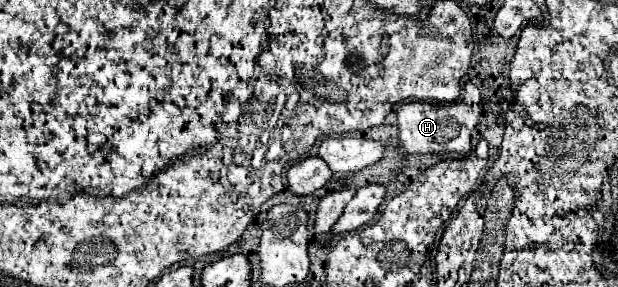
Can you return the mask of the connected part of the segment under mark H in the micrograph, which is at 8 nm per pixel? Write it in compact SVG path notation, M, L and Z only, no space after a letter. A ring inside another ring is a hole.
M467 82L463 86L463 94L453 104L435 104L435 102L409 102L401 104L397 110L399 120L399 136L401 144L407 152L459 152L467 154L471 150L471 132L481 118L481 100L479 89ZM467 88L469 88L469 102L467 102ZM451 138L451 144L449 144Z

